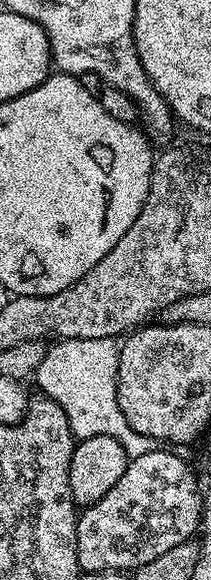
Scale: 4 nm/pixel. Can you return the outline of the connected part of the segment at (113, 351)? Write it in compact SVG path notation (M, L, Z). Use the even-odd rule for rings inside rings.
M60 339L48 346L41 365L35 371L33 383L48 395L65 413L76 440L89 437L113 437L121 441L128 460L156 450L156 440L137 433L125 421L117 401L120 344L115 339Z

